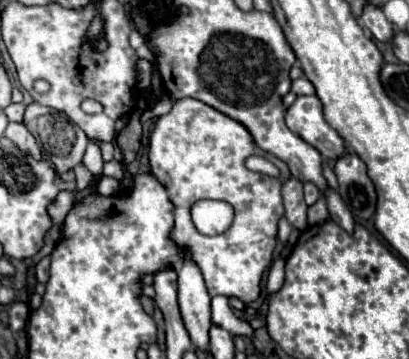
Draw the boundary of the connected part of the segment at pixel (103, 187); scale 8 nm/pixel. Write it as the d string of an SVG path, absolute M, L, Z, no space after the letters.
M102 175L100 183L98 183L98 193L100 193L100 195L116 195L118 189L120 189L120 181L118 181L118 179L114 179L114 177L104 177L104 175Z

